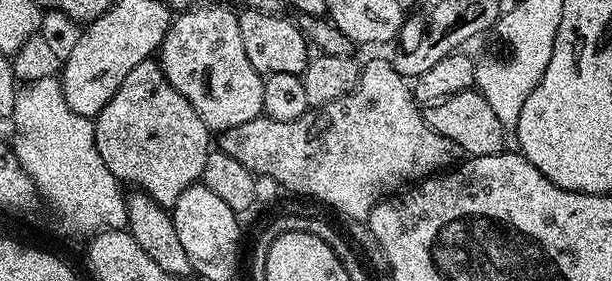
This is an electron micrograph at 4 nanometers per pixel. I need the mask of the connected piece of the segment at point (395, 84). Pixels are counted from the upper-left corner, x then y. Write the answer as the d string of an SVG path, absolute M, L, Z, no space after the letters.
M389 57L374 58L361 67L358 75L358 88L338 102L325 108L307 112L300 120L272 120L259 116L248 120L248 124L236 124L236 128L221 131L217 139L217 149L228 152L234 160L240 160L255 176L267 174L282 186L283 191L303 194L315 198L326 206L331 206L338 214L351 218L354 222L365 223L372 208L383 198L401 191L407 183L413 184L429 178L459 161L458 146L440 136L426 123L426 115L416 103L415 95L407 79L396 72Z

